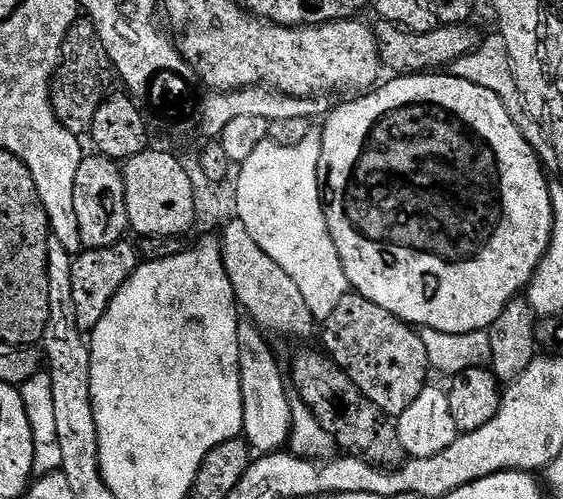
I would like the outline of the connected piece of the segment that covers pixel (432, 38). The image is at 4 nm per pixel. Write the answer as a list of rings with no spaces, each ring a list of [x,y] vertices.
[[[377,19],[374,24],[376,45],[380,51],[380,62],[392,74],[402,76],[419,76],[432,74],[437,70],[444,70],[451,66],[455,60],[470,54],[479,46],[482,33],[468,24],[441,24],[439,28],[430,30],[426,34],[408,32],[385,20]]]

